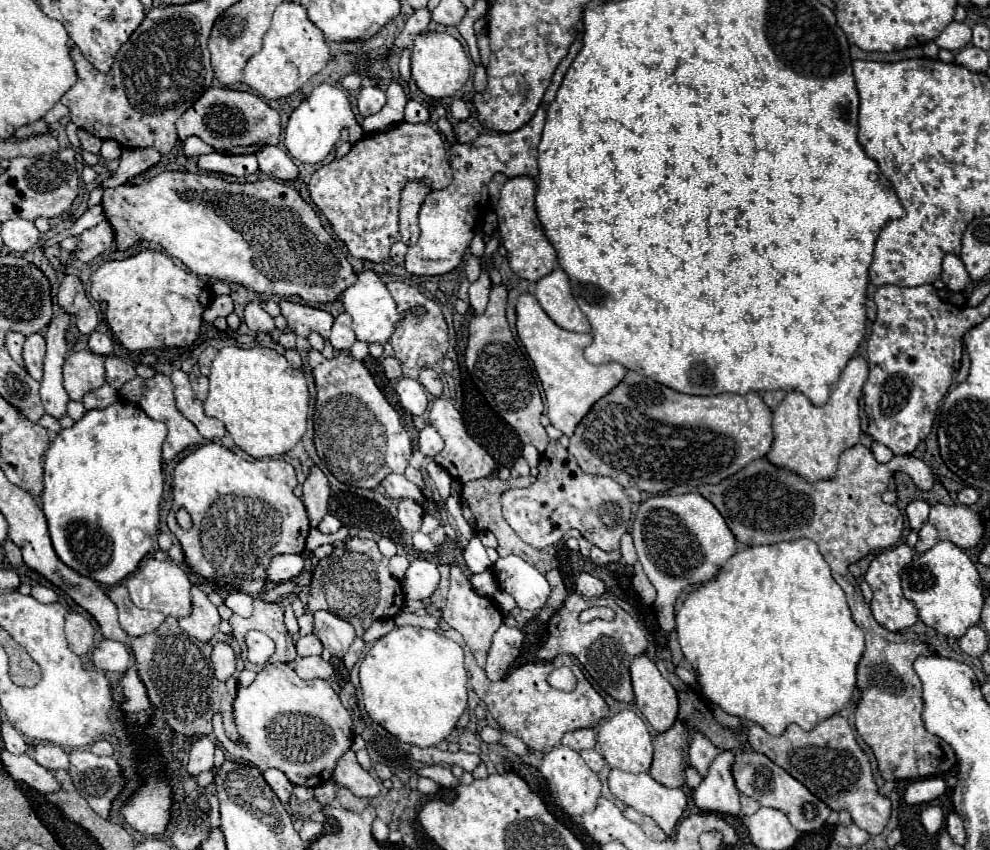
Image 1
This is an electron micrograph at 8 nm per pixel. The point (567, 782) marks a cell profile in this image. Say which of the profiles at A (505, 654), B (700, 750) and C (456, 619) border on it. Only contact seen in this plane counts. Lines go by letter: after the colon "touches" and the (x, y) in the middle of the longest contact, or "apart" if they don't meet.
A: apart
B: apart
C: apart

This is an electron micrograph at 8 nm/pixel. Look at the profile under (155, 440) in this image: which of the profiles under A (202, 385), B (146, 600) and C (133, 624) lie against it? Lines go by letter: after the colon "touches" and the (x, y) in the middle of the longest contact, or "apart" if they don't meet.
A: apart
B: touches (137, 567)
C: touches (116, 584)

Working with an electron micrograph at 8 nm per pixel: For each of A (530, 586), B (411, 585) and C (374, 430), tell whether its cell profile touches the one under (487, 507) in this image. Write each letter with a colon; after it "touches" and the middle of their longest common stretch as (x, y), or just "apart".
A: touches (524, 561)
B: apart
C: apart

